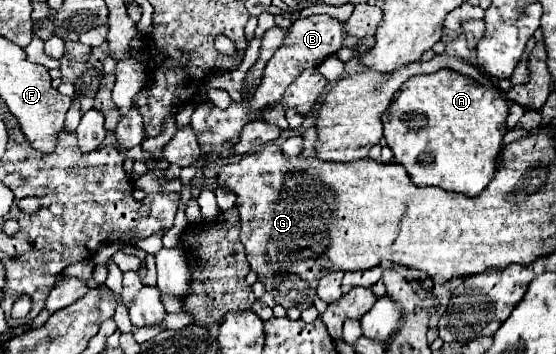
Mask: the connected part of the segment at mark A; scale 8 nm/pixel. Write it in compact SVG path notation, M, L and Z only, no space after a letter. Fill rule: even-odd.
M444 68L434 74L408 78L396 92L396 98L392 100L388 112L382 114L382 124L384 138L394 152L394 162L406 168L408 176L416 186L438 186L448 192L476 196L490 184L496 174L502 154L502 138L508 132L508 128L502 124L506 122L506 116L506 96L482 88L472 78Z

